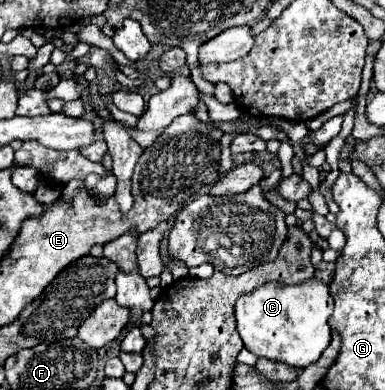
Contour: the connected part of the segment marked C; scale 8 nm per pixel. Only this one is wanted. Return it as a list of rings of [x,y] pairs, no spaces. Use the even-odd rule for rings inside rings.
[[[310,279],[306,285],[262,285],[236,301],[238,333],[248,351],[258,357],[282,361],[304,369],[318,361],[330,343],[328,317],[332,315],[332,297],[328,285]]]

